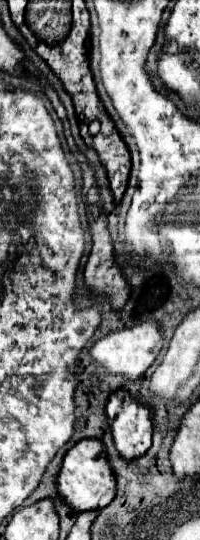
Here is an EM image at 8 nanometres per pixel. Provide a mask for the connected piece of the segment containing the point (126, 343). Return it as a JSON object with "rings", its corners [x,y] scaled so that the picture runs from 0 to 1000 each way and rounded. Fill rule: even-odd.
{"rings":[[[725,596],[725,600],[685,600],[645,611],[605,611],[605,615],[555,615],[535,622],[515,622],[465,644],[455,644],[455,663],[465,670],[525,685],[535,693],[595,693],[655,707],[695,704],[725,685],[775,670],[795,648],[815,641],[815,626],[795,619],[795,607],[765,596]]]}

